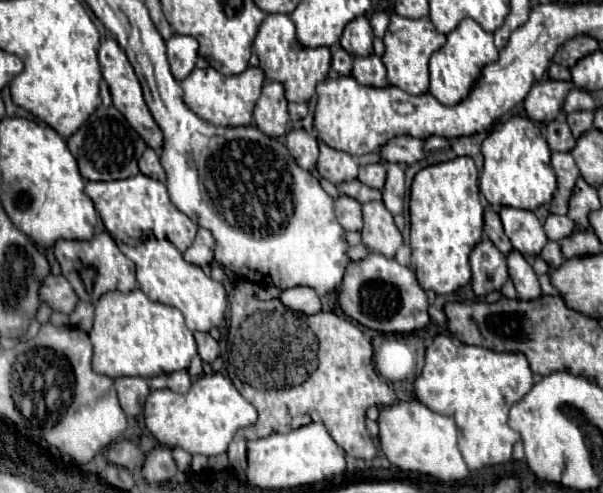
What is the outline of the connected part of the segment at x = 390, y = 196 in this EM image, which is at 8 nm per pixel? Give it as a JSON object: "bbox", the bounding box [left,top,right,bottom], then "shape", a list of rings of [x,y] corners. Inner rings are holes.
{"bbox":[381,164,405,216],"shape":[[[399,164],[387,166],[387,182],[385,182],[385,188],[381,190],[381,194],[383,194],[383,204],[387,206],[387,210],[393,216],[401,214],[403,196],[405,196],[405,174]]]}

